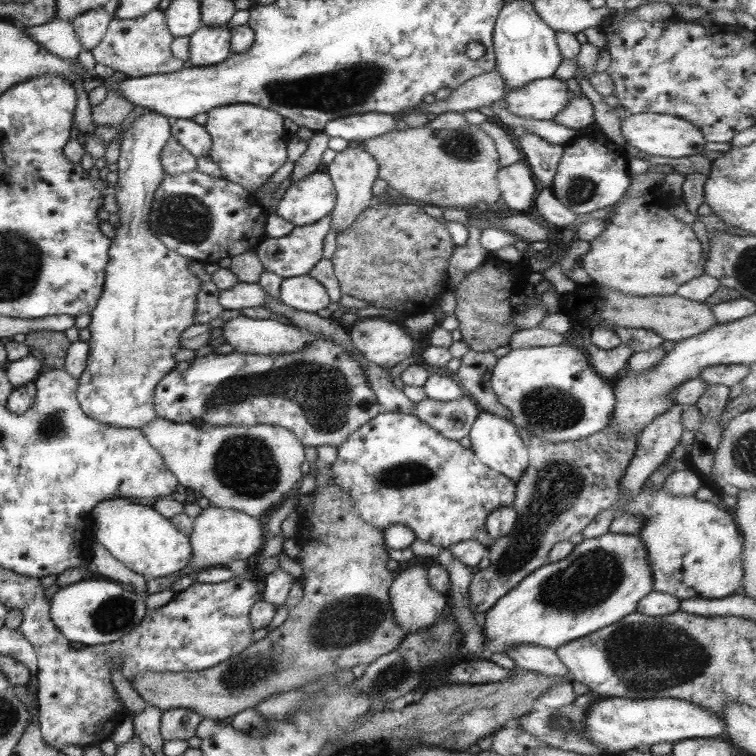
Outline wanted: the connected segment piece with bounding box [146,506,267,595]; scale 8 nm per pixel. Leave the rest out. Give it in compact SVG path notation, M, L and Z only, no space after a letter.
M213 506L204 508L192 522L193 528L189 537L192 559L189 564L178 572L169 575L169 578L155 578L155 580L149 578L146 594L149 595L170 588L173 578L179 578L183 575L193 577L196 572L210 566L229 566L235 559L245 561L249 556L258 552L267 539L267 534L261 524L260 518L249 516L238 510Z

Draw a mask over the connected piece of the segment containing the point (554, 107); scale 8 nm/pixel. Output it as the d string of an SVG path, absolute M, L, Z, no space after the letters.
M555 77L542 78L528 82L525 86L520 86L519 88L507 89L504 93L503 100L506 102L509 112L521 118L552 120L570 101L570 94L566 85L567 81Z

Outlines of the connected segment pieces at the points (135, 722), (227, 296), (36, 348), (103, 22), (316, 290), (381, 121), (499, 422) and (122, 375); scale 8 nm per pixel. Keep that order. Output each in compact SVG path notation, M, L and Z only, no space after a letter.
M145 704L143 711L137 711L137 713L133 713L133 716L130 716L135 736L153 754L161 749L163 745L163 740L159 733L161 714L162 712L157 710L156 707L151 704Z
M238 283L229 290L219 291L217 302L225 310L241 310L264 306L267 296L267 292L258 283Z
M36 330L27 336L25 342L31 353L38 355L43 369L61 370L70 342L63 332Z
M103 7L86 10L83 14L77 14L71 20L70 24L82 45L82 50L90 51L98 44L111 20L111 16L107 14Z
M308 274L284 278L279 286L278 300L292 309L310 313L315 313L330 303L323 286Z
M385 113L354 114L327 122L322 132L329 137L333 136L333 138L339 136L347 142L362 142L392 131L396 121L393 115Z
M479 411L468 432L471 452L491 470L502 474L514 483L523 474L528 465L528 452L526 445L518 435L515 423L505 417Z
M143 110L129 127L123 131L117 163L117 181L113 194L117 204L119 224L115 238L110 240L107 252L107 266L104 269L103 290L96 305L90 312L90 322L86 326L90 332L87 342L88 356L83 372L78 376L76 399L80 409L93 420L117 428L143 428L155 417L153 395L157 383L171 373L175 367L175 353L182 348L181 333L194 324L196 311L195 297L199 289L199 277L189 272L187 258L167 250L147 230L147 216L155 190L163 180L164 170L160 163L160 152L170 136L172 119L152 110Z

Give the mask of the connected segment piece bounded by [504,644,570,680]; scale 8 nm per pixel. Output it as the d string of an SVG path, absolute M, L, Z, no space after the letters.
M516 644L504 652L520 670L537 672L543 676L570 680L568 670L558 659L558 651L535 644Z

